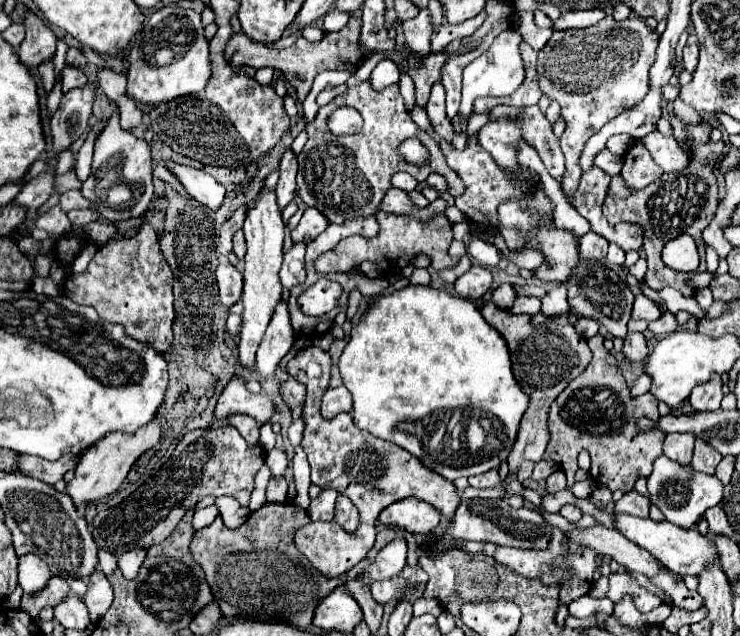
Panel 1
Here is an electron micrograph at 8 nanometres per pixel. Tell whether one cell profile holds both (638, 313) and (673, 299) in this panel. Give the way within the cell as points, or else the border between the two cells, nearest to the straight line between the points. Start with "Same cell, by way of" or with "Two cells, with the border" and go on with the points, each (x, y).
Two cells, with the border (639, 291), (643, 295), (646, 295), (649, 299), (655, 301), (655, 303), (657, 303), (657, 305), (662, 308)

